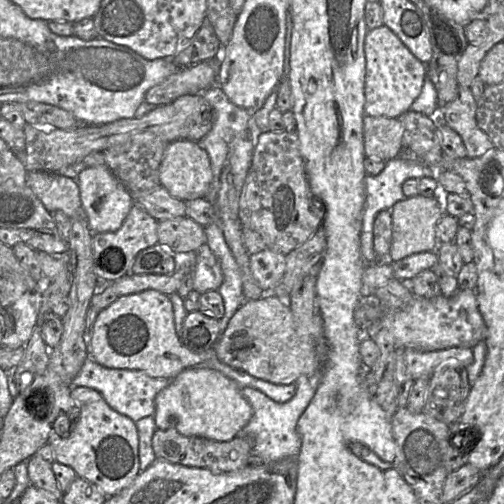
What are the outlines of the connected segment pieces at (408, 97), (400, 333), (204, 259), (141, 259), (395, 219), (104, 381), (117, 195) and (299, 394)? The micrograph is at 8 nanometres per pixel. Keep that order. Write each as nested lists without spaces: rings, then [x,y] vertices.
[[[382,25],[368,30],[364,40],[365,53],[365,103],[364,114],[374,117],[398,118],[410,110],[411,104],[421,93],[426,76],[426,66],[402,43],[397,35]]]
[[[458,289],[450,297],[438,295],[423,298],[414,295],[412,303],[405,309],[390,312],[380,305],[376,297],[364,297],[355,309],[354,318],[364,336],[365,329],[373,322],[380,321],[394,336],[397,348],[413,348],[433,351],[448,347],[473,348],[486,337],[486,325],[479,311],[476,291]]]
[[[207,248],[197,252],[193,269],[193,289],[200,294],[219,289],[223,273],[217,258]]]
[[[156,244],[137,254],[131,269],[131,274],[170,275],[175,269],[176,255],[164,246]]]
[[[415,195],[406,197],[393,205],[390,210],[392,218],[392,243],[388,260],[399,261],[412,254],[436,251],[439,246],[436,237],[436,225],[444,214],[441,196]]]
[[[88,357],[72,381],[74,387],[88,387],[98,391],[116,412],[136,422],[154,416],[155,397],[172,379],[153,378],[142,371],[104,367]]]
[[[106,165],[86,167],[76,178],[88,227],[93,233],[115,232],[126,219],[134,201],[126,186]]]
[[[322,367],[314,374],[302,377],[296,384],[295,395],[288,402],[277,403],[259,390],[251,387],[241,389],[243,397],[252,407],[252,417],[241,431],[253,441],[253,449],[263,459],[264,464],[295,458],[300,452],[301,438],[297,432],[297,422],[314,397],[322,377]]]

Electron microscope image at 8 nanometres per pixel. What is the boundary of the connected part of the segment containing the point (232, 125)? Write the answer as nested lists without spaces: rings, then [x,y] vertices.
[[[218,85],[202,92],[204,99],[215,111],[215,121],[211,130],[198,142],[207,152],[213,179],[205,199],[215,206],[220,187],[220,174],[227,161],[232,140],[248,129],[249,111],[233,104],[223,89]]]

